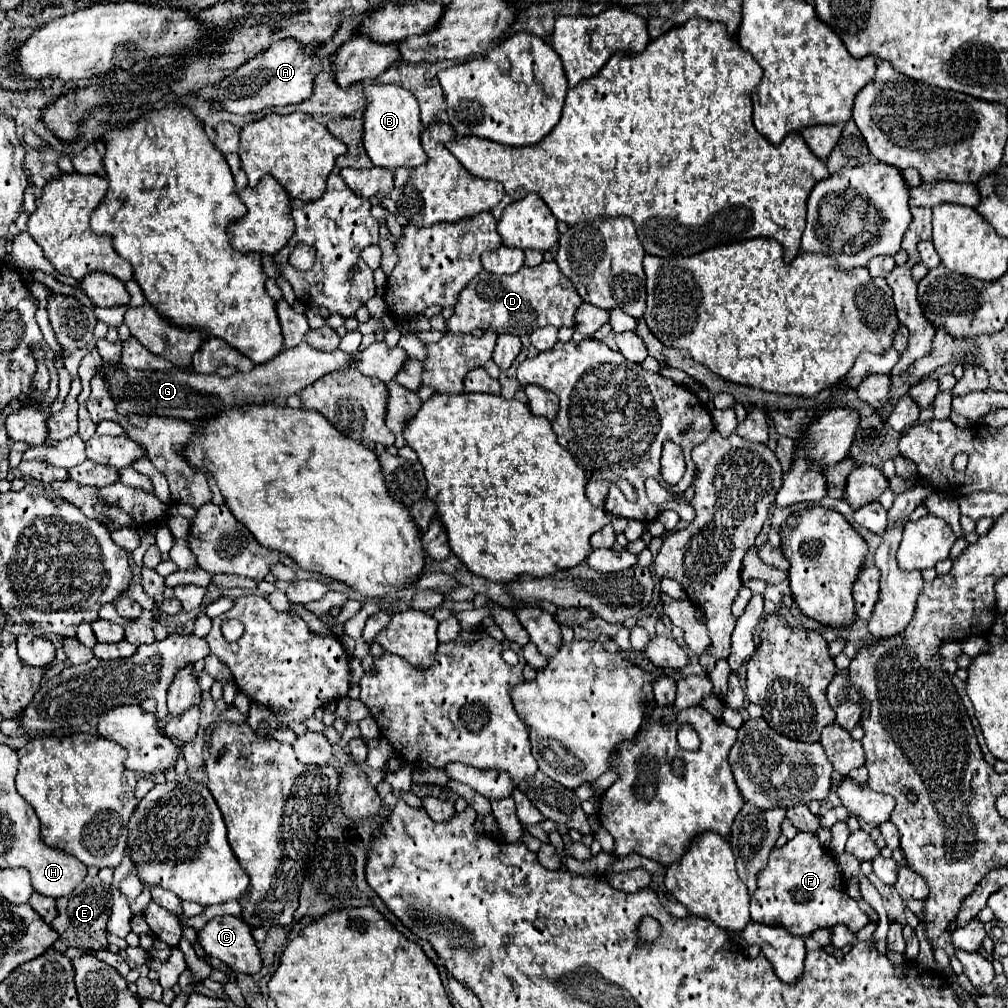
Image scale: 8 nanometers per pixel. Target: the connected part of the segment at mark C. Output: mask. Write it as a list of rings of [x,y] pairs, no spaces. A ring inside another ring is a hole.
[[[219,915],[209,919],[197,933],[197,941],[209,957],[223,961],[235,973],[255,975],[261,969],[261,955],[251,929],[239,917]]]

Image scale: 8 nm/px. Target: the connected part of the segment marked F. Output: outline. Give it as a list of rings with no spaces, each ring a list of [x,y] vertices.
[[[797,833],[795,839],[787,841],[781,849],[773,849],[769,855],[769,863],[763,871],[759,871],[757,875],[757,889],[751,895],[751,919],[755,923],[763,923],[763,925],[777,925],[787,929],[793,935],[799,937],[807,937],[811,935],[815,929],[831,929],[835,925],[847,925],[851,927],[853,933],[857,933],[859,929],[863,929],[869,919],[867,915],[859,909],[859,905],[847,895],[845,885],[843,885],[843,877],[835,865],[833,855],[819,845],[817,837],[813,833]]]

